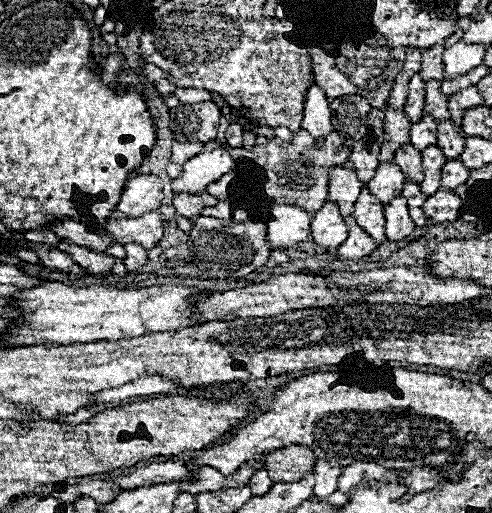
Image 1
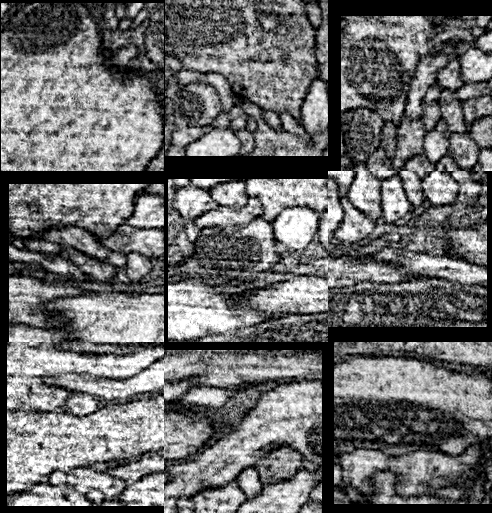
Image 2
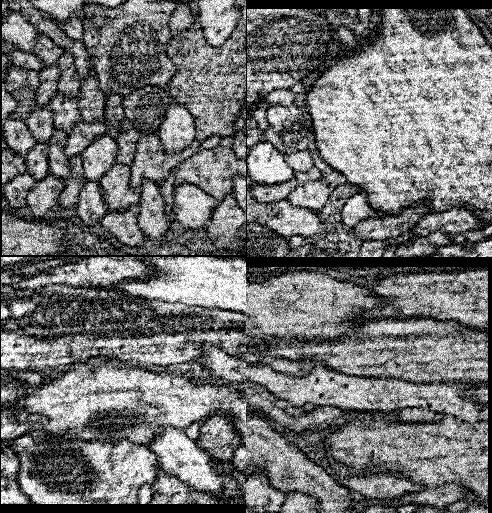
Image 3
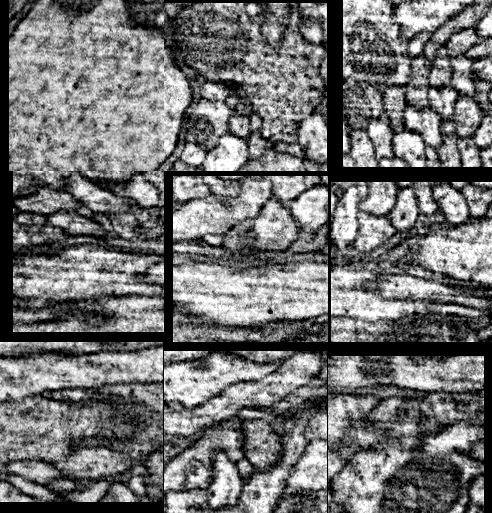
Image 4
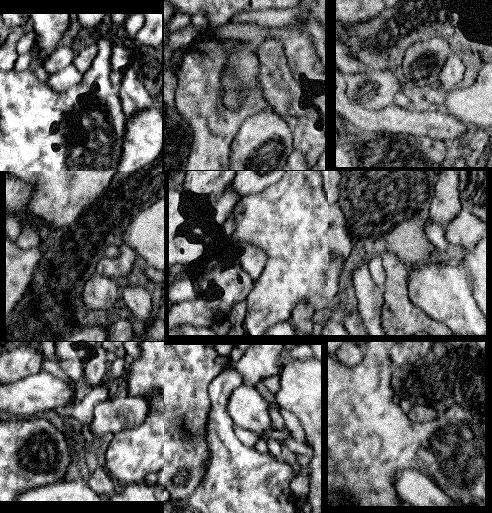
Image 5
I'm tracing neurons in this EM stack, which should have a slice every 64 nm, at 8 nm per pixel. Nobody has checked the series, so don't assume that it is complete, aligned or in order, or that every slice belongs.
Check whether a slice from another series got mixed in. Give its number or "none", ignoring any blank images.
5

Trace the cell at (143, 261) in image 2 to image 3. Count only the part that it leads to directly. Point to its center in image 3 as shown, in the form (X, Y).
(370, 252)

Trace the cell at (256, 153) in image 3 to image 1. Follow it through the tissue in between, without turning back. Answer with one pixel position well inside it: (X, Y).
(205, 168)

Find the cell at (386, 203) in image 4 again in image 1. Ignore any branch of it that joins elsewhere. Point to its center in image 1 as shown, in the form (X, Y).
(370, 215)

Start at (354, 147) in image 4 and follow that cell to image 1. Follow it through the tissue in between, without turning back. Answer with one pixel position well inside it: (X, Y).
(344, 189)

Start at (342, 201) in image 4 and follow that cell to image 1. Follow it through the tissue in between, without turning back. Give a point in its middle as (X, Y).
(328, 229)

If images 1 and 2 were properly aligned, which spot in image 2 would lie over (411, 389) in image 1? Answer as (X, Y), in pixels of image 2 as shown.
(417, 379)

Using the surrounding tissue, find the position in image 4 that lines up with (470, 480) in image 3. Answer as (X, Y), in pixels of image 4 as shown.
(15, 458)

